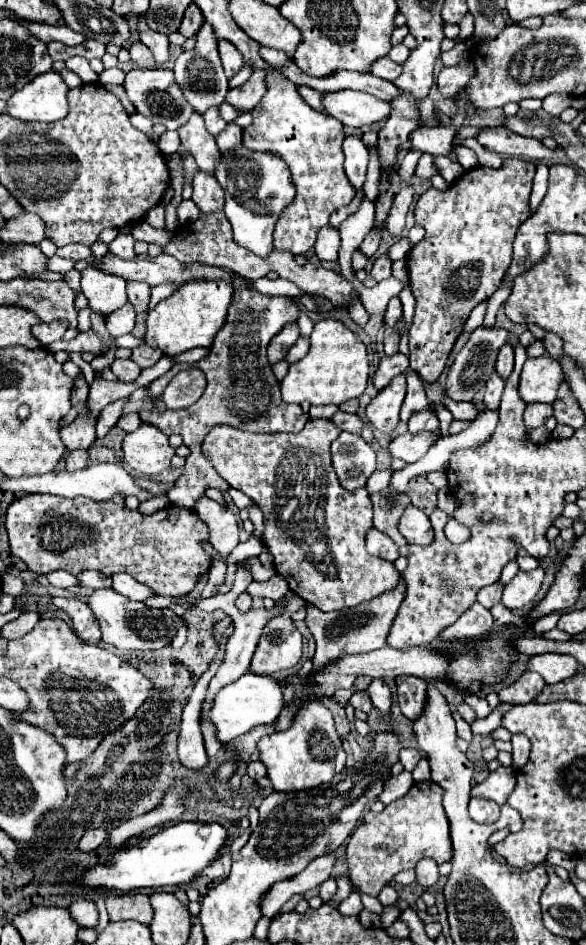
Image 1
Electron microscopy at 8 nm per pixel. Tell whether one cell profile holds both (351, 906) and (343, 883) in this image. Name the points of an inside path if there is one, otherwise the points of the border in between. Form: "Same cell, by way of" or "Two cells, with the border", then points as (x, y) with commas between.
Two cells, with the border (336, 905), (339, 905), (344, 900), (345, 896), (350, 895), (354, 886)

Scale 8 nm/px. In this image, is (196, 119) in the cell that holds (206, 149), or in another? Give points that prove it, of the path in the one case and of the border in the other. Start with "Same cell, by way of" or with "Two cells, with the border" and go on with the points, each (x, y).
Same cell, by way of (193, 138)

